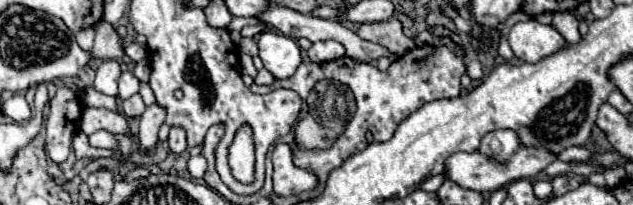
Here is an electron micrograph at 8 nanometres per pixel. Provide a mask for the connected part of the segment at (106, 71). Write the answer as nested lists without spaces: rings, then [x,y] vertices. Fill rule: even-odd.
[[[107,59],[97,69],[97,77],[93,87],[105,95],[117,95],[117,81],[121,77],[121,65],[115,59]]]

